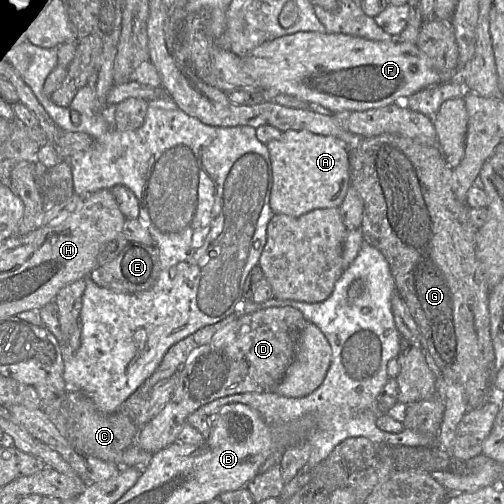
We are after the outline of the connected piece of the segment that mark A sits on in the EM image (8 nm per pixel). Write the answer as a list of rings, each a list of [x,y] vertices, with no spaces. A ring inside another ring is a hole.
[[[288,130],[266,144],[272,167],[269,204],[274,214],[301,216],[315,209],[339,208],[350,186],[349,150],[332,136]]]

